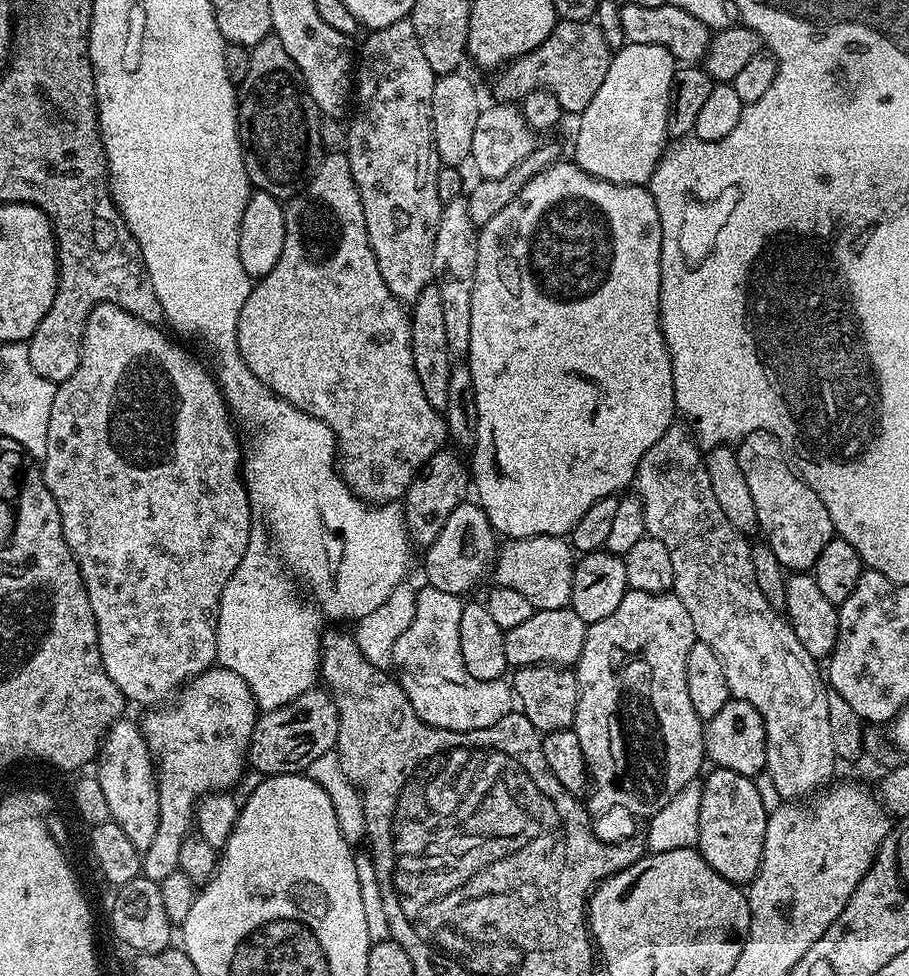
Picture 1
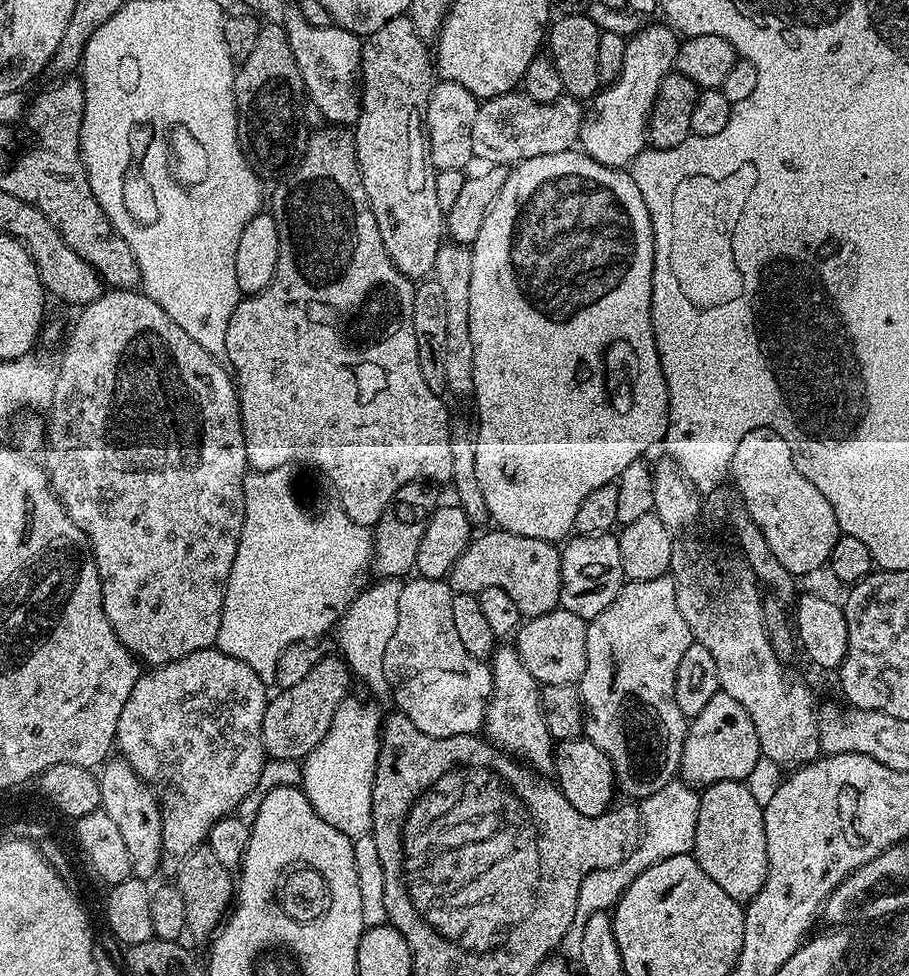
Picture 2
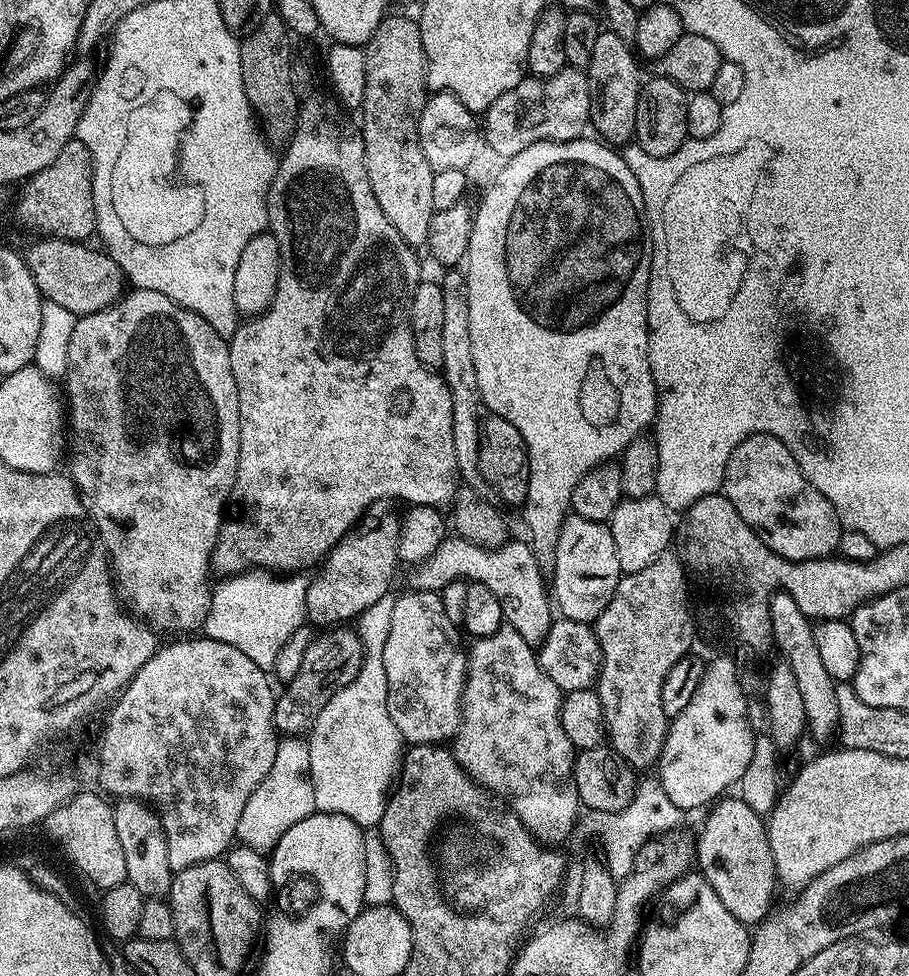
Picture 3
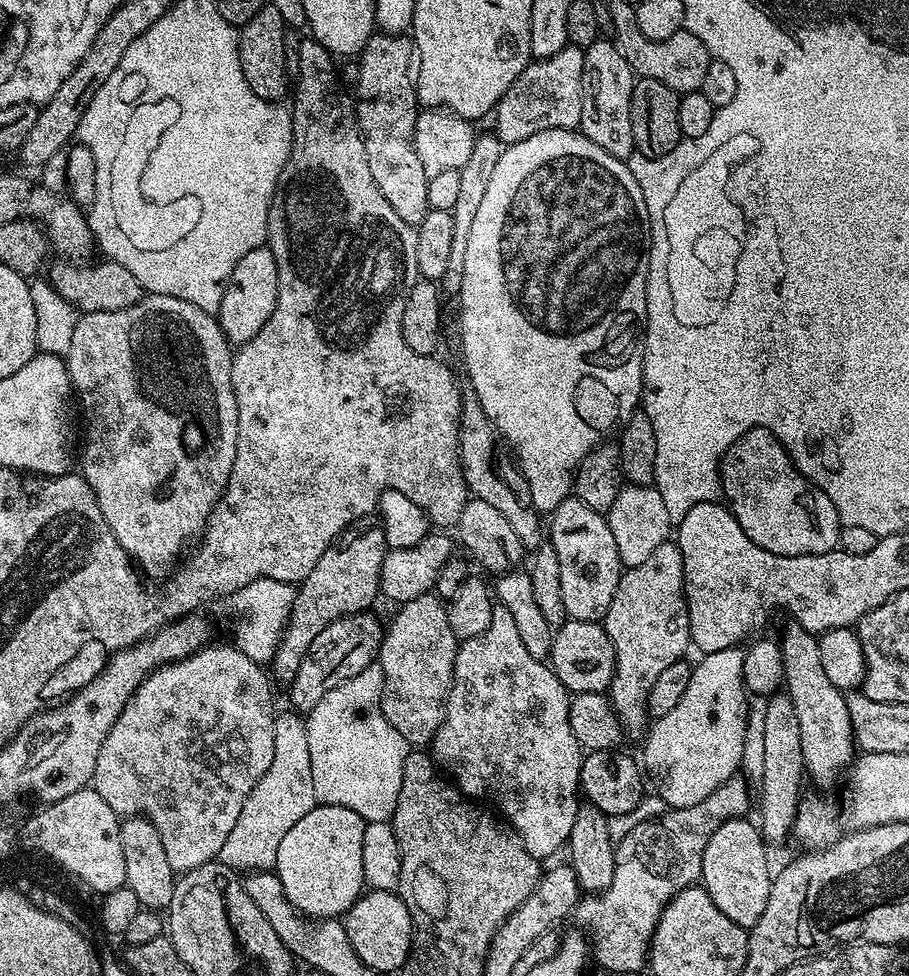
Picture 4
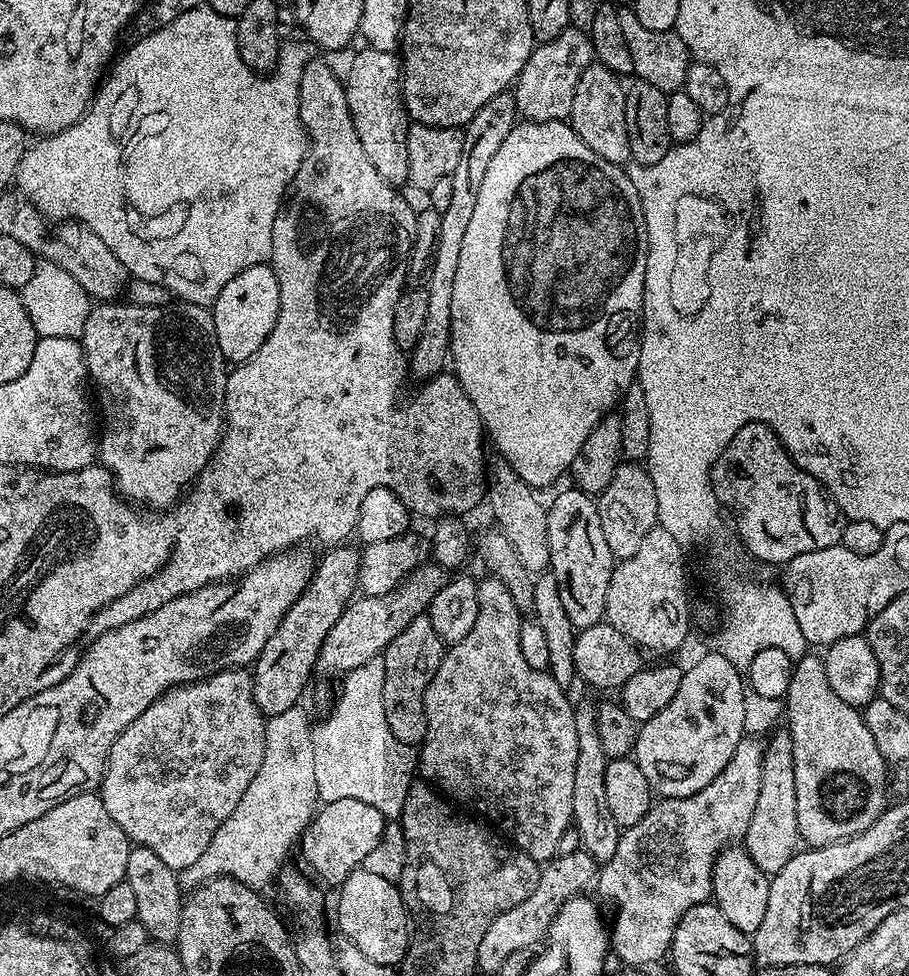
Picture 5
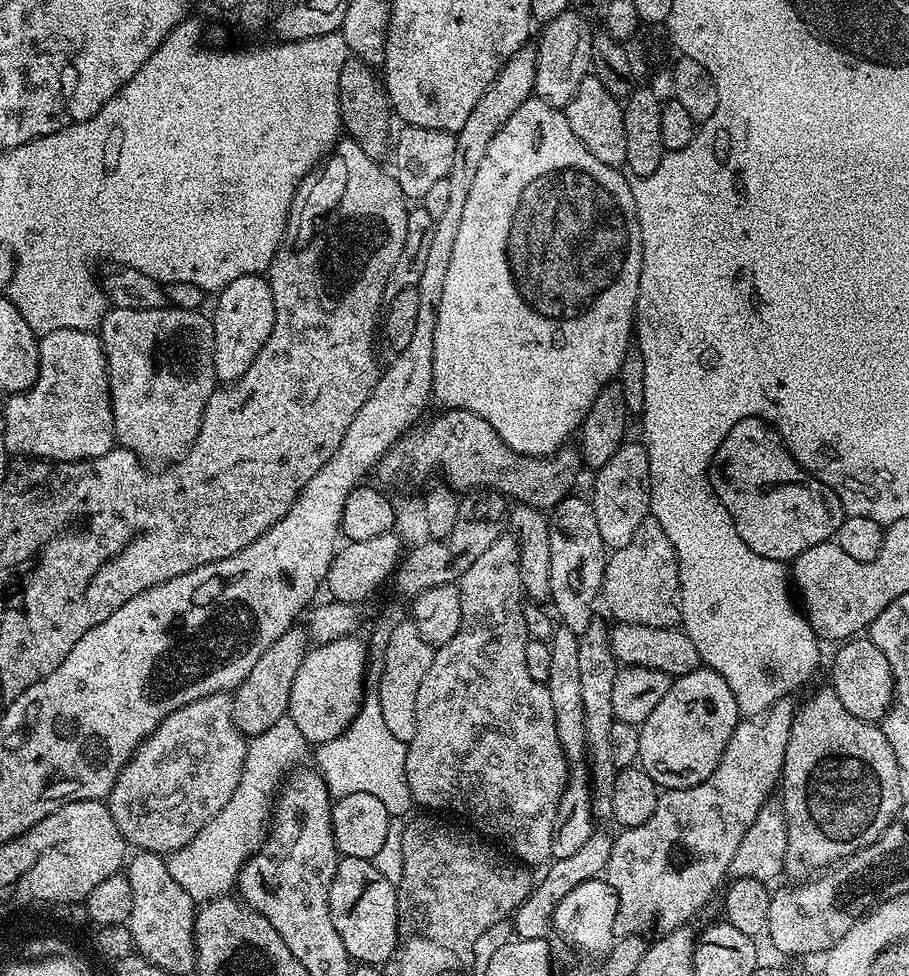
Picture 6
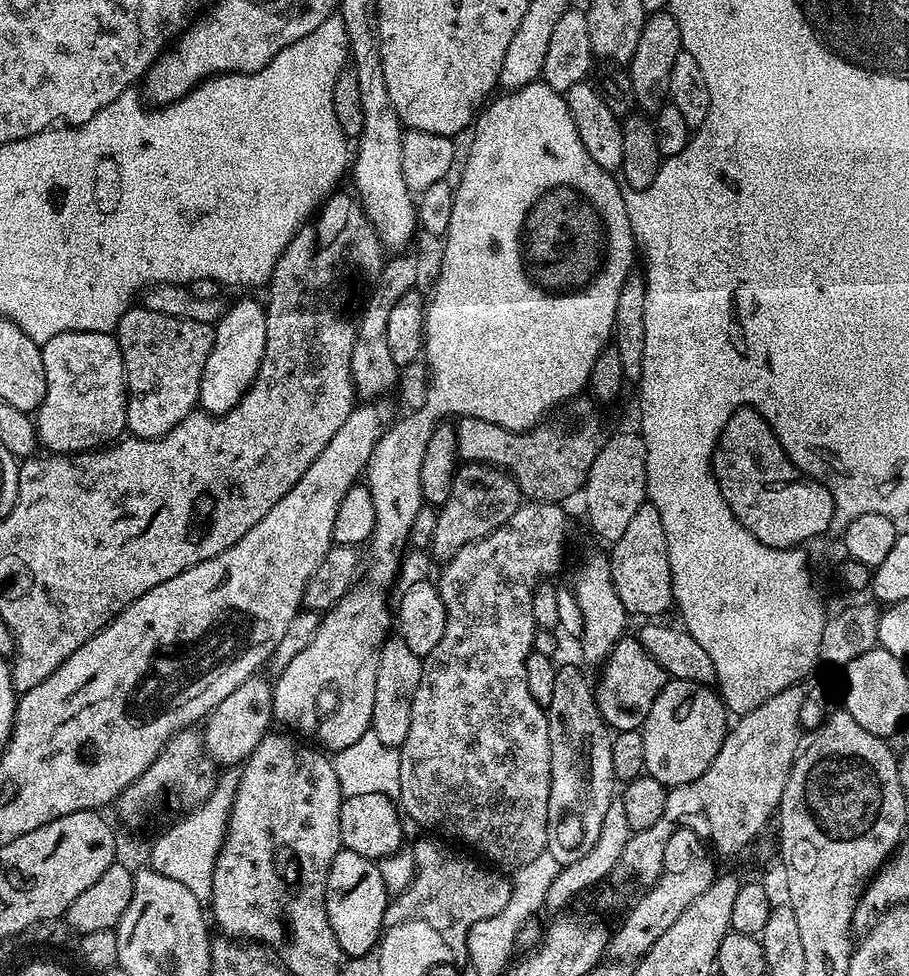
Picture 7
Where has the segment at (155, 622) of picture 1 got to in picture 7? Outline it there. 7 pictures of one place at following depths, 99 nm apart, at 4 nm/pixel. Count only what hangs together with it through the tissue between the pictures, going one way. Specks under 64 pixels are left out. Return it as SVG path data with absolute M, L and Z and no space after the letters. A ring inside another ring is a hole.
M133 306L116 323L114 335L124 363L128 387L126 428L141 440L157 440L166 435L182 418L197 411L202 386L202 370L212 349L213 325L170 318L143 306Z

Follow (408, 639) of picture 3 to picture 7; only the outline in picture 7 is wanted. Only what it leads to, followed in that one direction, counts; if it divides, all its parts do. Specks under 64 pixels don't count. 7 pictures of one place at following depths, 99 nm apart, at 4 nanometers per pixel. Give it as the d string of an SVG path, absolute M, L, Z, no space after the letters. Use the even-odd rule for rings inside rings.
M398 634L389 635L384 641L378 658L378 678L374 690L374 714L370 731L378 734L386 746L400 749L406 742L406 734L410 734L410 718L412 717L412 699L418 690L418 682L422 682L424 661Z

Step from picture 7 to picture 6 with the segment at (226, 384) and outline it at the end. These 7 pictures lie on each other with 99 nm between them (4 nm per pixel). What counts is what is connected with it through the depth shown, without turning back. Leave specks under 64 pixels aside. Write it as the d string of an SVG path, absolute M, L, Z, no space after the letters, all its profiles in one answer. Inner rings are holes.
M263 275L234 278L215 297L216 309L210 312L214 330L214 370L217 381L235 382L250 370L250 362L258 358L258 350L266 346L270 330L274 330L274 298Z

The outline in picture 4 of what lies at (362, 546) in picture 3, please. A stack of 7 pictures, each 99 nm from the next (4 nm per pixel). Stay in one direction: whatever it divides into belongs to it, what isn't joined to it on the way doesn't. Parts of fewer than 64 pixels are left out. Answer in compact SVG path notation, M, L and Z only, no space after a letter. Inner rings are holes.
M369 514L363 520L355 520L343 534L314 562L314 570L296 588L296 597L292 603L292 613L284 627L284 635L270 661L270 676L273 681L281 680L284 686L291 685L294 674L310 642L338 618L353 616L369 611L372 603L380 596L380 575L384 555L389 552L384 527L375 515Z

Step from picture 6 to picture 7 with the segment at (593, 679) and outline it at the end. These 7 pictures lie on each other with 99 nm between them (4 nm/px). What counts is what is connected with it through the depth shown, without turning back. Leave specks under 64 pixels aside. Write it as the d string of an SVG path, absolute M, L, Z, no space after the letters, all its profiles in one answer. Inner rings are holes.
M592 552L581 562L580 569L576 572L574 591L578 606L584 611L583 634L578 644L582 648L582 656L585 660L583 663L603 665L617 640L625 635L624 627L627 626L628 620L630 621L630 613L622 606L622 598L618 598L618 590L614 590L612 565L605 553L603 556L600 552Z

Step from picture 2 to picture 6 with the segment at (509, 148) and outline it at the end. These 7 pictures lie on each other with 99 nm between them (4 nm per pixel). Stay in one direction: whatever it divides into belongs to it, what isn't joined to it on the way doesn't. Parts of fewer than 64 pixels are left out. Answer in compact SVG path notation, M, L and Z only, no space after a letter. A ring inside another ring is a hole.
M566 11L558 14L549 24L539 29L540 40L536 44L538 74L534 74L535 95L545 100L550 106L564 109L574 98L578 82L592 72L591 42L594 28L591 28L589 17L579 16L577 12Z

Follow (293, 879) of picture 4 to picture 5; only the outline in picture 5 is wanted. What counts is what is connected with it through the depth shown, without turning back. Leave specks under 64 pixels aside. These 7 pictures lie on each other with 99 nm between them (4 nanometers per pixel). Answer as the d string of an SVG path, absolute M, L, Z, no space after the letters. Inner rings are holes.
M338 798L338 802L324 804L299 838L298 852L300 850L300 856L304 859L303 867L321 885L343 884L352 871L363 865L366 854L378 846L385 823L386 817L381 812L366 802L358 802L358 798Z

